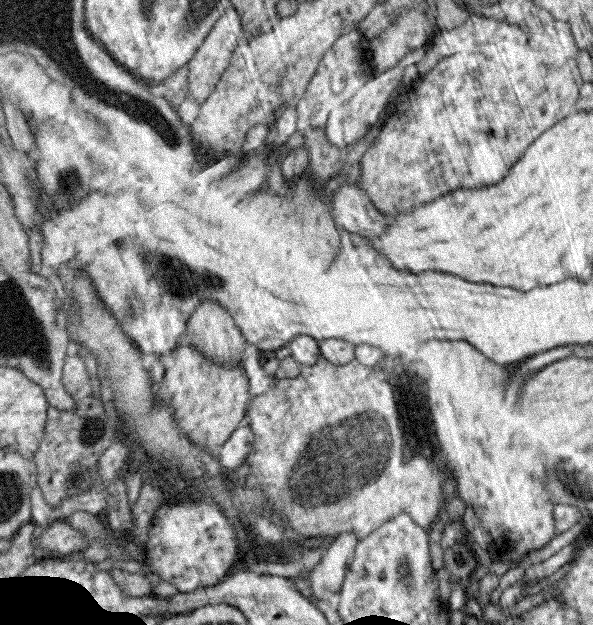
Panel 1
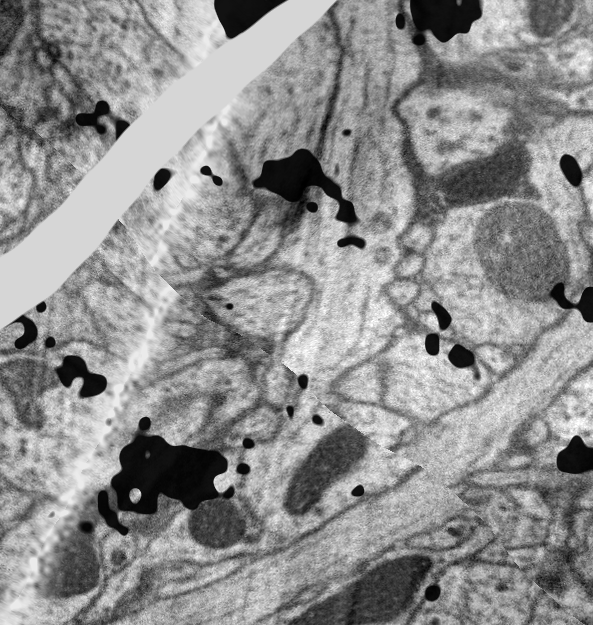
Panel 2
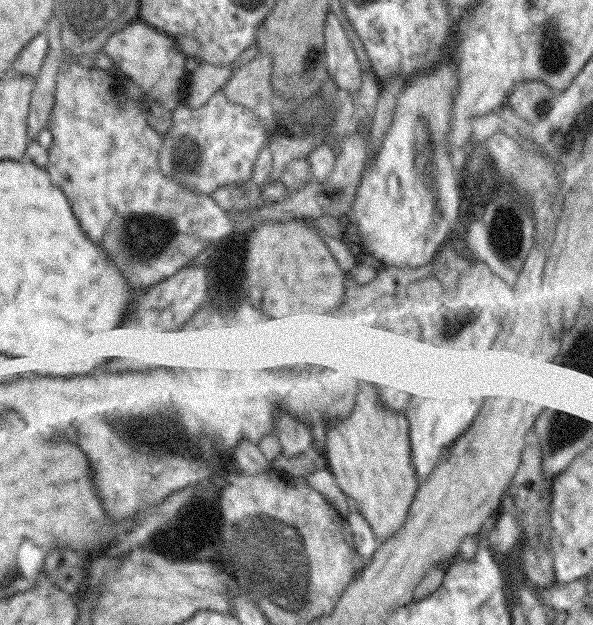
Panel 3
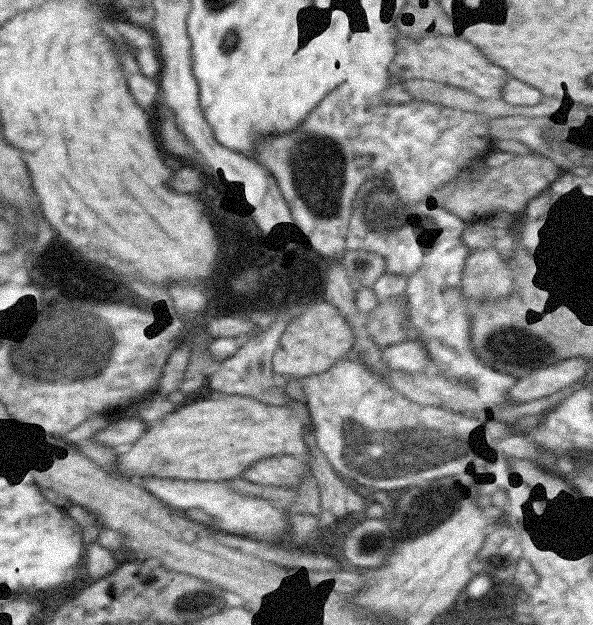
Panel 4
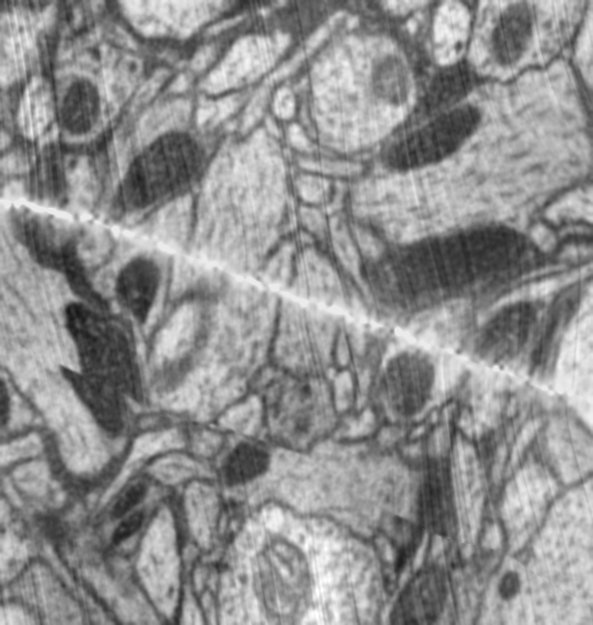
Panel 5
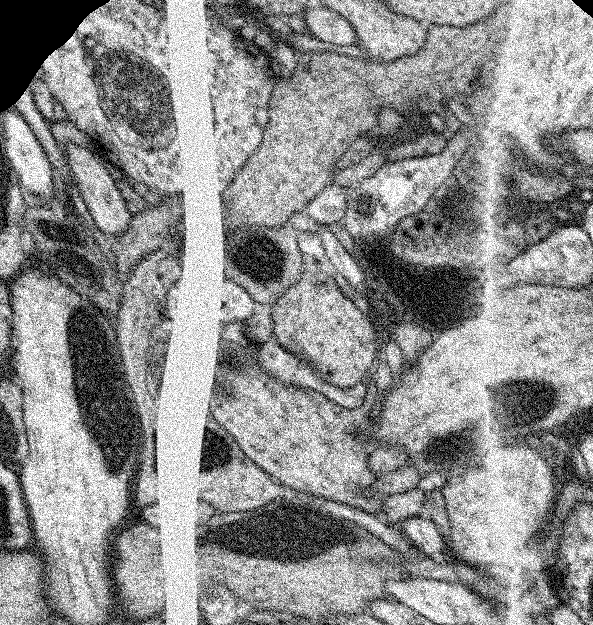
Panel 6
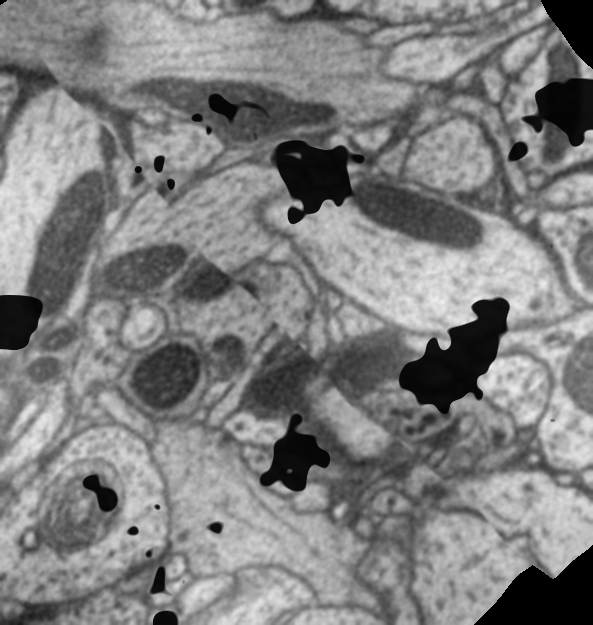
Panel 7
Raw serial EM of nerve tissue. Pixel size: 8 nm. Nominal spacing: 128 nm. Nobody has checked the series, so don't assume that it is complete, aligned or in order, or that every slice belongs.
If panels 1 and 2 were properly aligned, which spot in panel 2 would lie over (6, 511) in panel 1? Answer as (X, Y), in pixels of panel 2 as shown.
(561, 577)

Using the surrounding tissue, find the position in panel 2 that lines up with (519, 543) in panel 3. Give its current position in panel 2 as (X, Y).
(499, 515)

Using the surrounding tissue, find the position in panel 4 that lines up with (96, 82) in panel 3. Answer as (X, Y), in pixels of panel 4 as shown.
(492, 143)

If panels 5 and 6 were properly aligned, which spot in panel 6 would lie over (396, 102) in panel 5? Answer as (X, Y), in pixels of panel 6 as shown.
(523, 458)

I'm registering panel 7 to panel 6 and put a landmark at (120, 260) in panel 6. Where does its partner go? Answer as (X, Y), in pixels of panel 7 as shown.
(72, 360)

